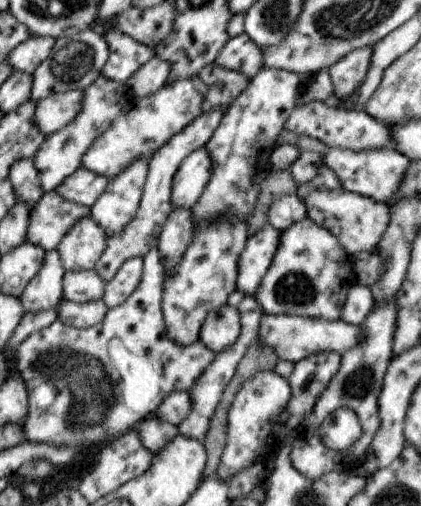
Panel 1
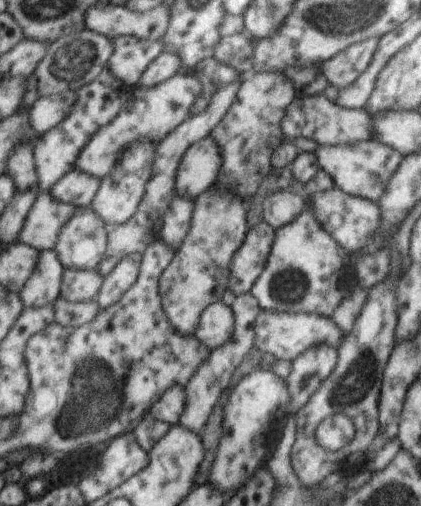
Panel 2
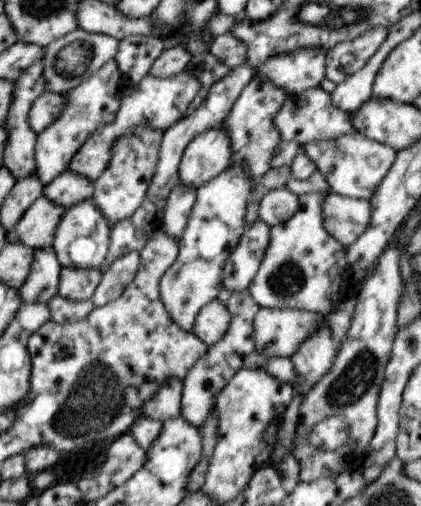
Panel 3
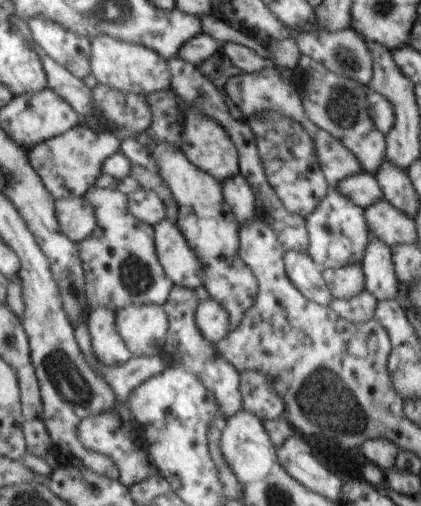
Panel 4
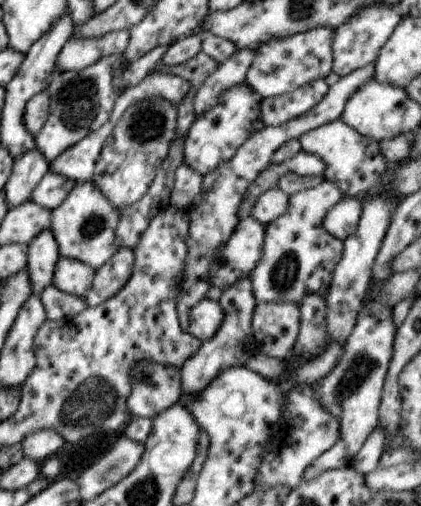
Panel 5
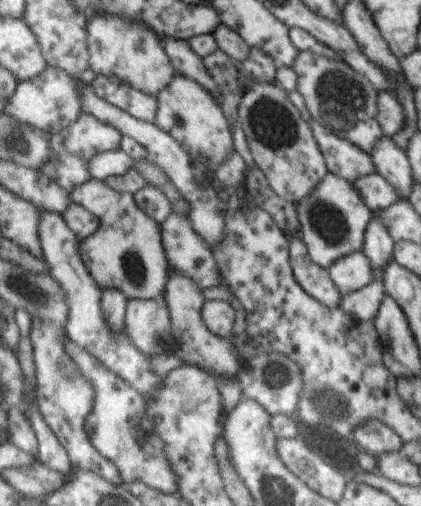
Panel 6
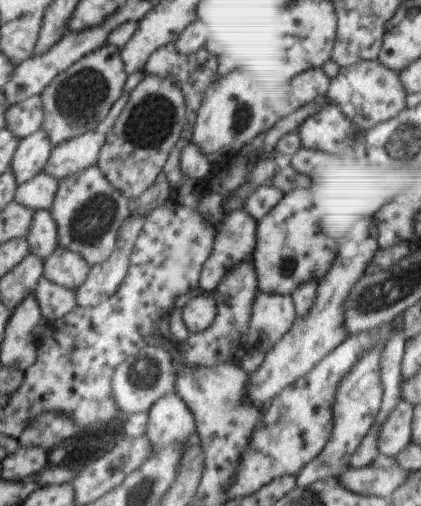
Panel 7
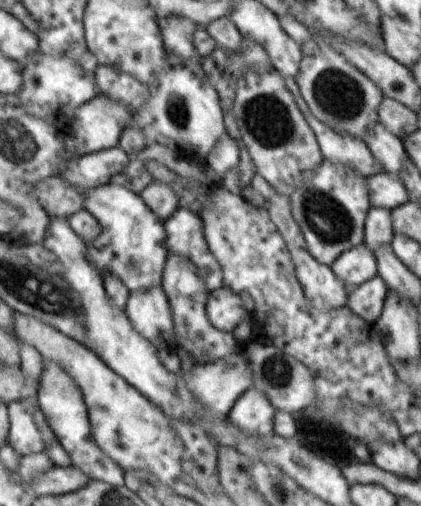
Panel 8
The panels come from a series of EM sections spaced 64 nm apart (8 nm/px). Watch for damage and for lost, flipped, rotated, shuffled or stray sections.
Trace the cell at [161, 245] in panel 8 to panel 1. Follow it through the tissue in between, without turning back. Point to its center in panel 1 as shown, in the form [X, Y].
[311, 275]

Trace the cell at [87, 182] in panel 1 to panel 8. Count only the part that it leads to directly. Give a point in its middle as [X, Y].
[387, 191]

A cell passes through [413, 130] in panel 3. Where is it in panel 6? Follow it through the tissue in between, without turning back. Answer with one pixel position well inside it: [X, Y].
[51, 102]

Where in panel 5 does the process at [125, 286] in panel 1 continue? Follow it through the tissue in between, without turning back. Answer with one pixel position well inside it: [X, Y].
[112, 278]

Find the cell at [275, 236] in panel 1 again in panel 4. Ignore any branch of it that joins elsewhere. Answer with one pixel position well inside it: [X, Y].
[180, 265]

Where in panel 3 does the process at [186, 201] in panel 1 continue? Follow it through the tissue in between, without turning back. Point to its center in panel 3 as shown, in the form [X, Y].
[210, 154]

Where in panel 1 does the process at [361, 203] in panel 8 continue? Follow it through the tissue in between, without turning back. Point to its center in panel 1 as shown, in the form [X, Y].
[82, 249]

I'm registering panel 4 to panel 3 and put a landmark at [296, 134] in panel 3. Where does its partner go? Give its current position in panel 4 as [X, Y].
[124, 134]

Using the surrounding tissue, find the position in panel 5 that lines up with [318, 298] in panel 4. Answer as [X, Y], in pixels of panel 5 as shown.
[102, 298]

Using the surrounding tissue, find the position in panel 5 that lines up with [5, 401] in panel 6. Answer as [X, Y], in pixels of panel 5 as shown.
[415, 401]

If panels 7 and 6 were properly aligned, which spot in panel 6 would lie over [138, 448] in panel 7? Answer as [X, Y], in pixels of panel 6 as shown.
[282, 448]

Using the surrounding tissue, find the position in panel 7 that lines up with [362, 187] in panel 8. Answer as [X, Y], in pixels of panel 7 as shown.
[58, 187]

